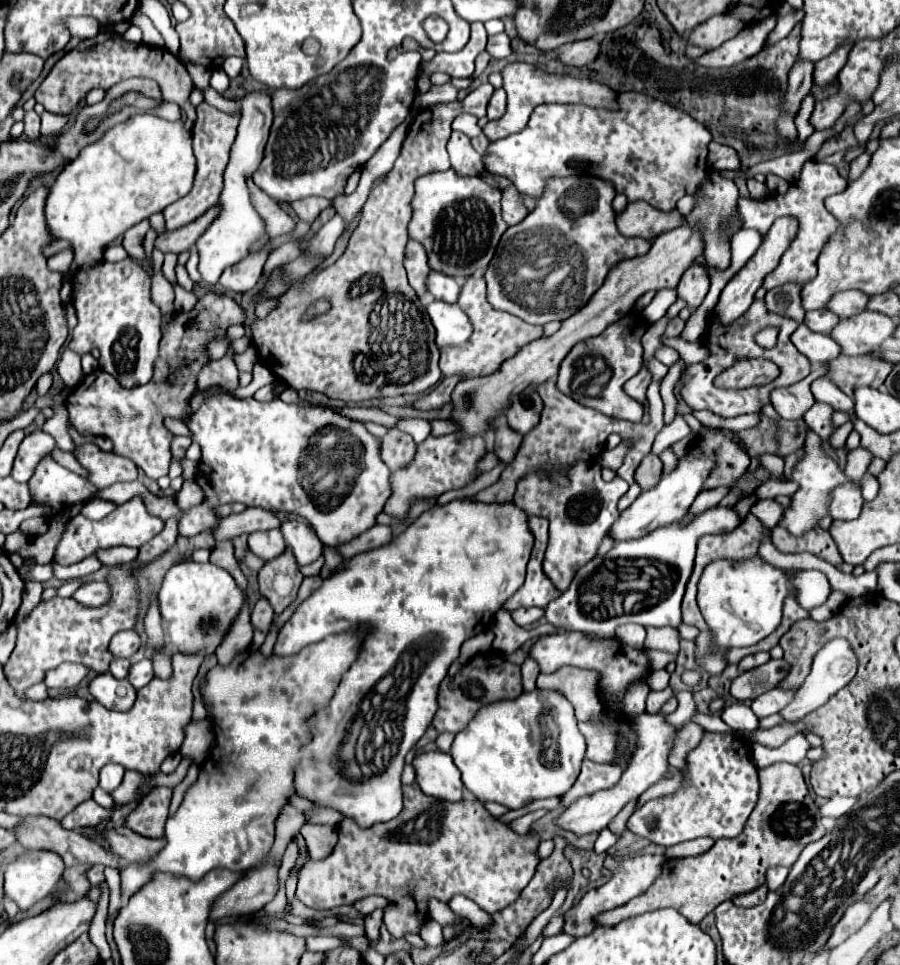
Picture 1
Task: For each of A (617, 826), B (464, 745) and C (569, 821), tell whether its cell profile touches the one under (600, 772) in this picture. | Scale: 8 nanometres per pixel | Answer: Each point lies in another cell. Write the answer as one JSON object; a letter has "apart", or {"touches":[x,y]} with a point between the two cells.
{"A":"apart","B":{"touches":[576,779]},"C":{"touches":[596,791]}}

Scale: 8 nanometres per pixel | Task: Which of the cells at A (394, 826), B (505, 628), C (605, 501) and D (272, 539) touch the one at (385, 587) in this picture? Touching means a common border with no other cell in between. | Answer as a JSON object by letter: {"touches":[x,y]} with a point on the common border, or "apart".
{"A":{"touches":[379,822]},"B":{"touches":[495,615]},"C":{"touches":[520,508]},"D":"apart"}

